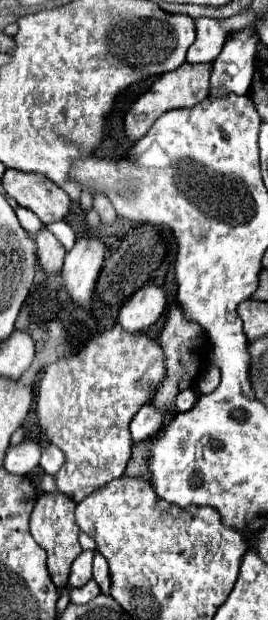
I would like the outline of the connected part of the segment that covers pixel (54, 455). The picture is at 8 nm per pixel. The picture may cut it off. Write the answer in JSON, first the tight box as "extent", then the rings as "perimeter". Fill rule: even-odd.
{"extent":[40,445,64,475],"perimeter":[[[54,445],[44,447],[42,459],[40,459],[40,467],[42,467],[46,473],[56,475],[62,465],[64,465],[64,455],[62,455],[62,451],[60,451],[58,447],[54,447]]]}

